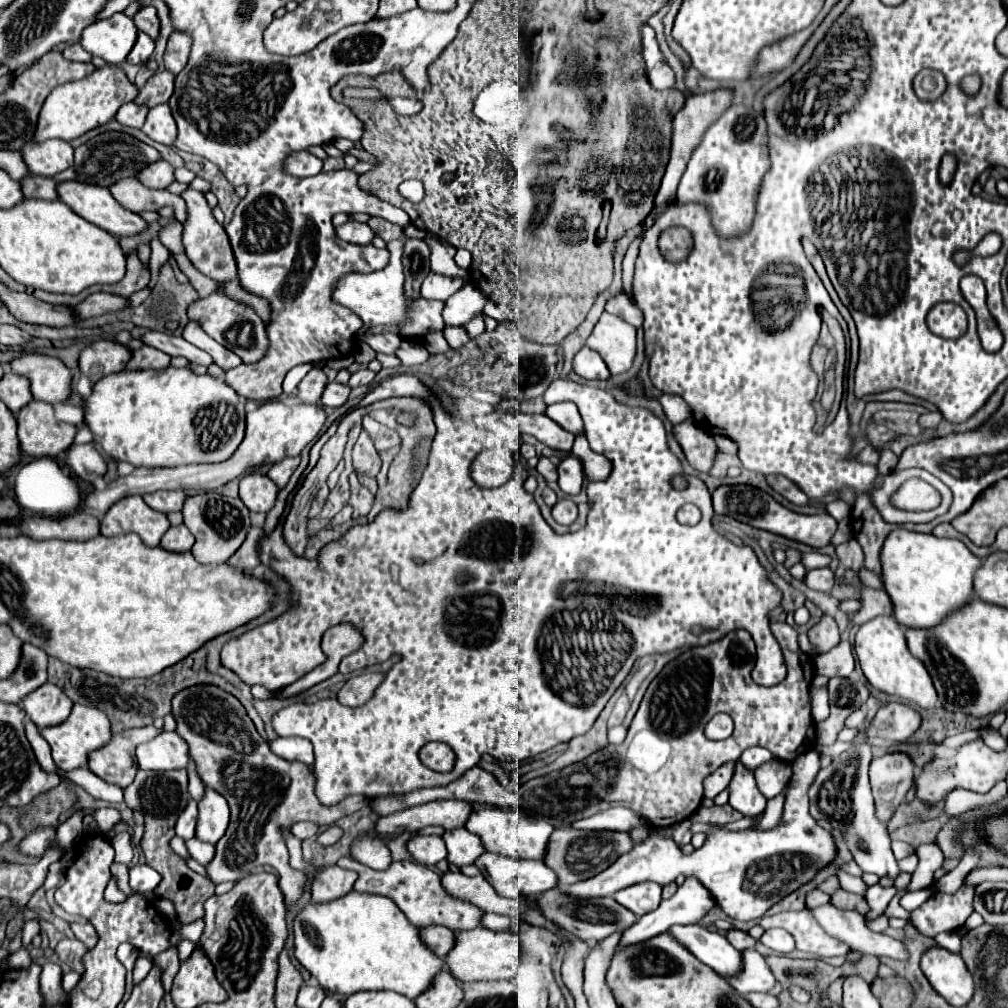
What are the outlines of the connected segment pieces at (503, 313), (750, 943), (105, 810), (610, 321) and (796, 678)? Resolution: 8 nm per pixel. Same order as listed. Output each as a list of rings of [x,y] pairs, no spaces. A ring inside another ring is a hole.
[[[489,303],[489,305],[485,307],[485,315],[493,317],[493,319],[497,319],[497,321],[511,319],[511,311],[509,311],[509,307],[501,307],[501,305],[497,305],[497,303]]]
[[[731,929],[727,933],[727,939],[731,941],[731,945],[735,945],[735,949],[739,951],[745,951],[745,949],[755,949],[755,939],[749,937],[745,931],[739,931],[739,929]]]
[[[101,807],[95,811],[95,821],[103,833],[107,833],[115,823],[119,823],[119,819],[121,819],[121,815],[113,807]]]
[[[603,313],[591,337],[587,339],[587,345],[601,355],[611,375],[625,373],[633,367],[637,355],[635,329],[629,323],[625,323],[621,317]]]
[[[773,623],[773,633],[783,649],[787,663],[787,677],[775,687],[761,687],[751,679],[754,667],[756,647],[751,635],[745,629],[727,633],[723,639],[709,643],[705,647],[693,647],[681,653],[677,659],[667,663],[663,671],[651,681],[637,715],[631,721],[627,739],[623,745],[607,745],[605,749],[589,755],[587,759],[569,765],[561,771],[531,779],[521,787],[523,809],[559,819],[559,821],[577,821],[599,811],[605,811],[613,805],[623,805],[637,811],[641,817],[651,821],[653,827],[669,827],[689,819],[703,801],[703,779],[719,769],[727,761],[737,761],[741,753],[749,747],[767,747],[775,753],[777,759],[791,763],[801,753],[813,749],[815,741],[815,723],[809,707],[809,685],[815,675],[813,659],[799,649],[797,631],[787,623]],[[727,713],[735,723],[735,733],[723,741],[709,741],[703,735],[707,721],[717,715]]]

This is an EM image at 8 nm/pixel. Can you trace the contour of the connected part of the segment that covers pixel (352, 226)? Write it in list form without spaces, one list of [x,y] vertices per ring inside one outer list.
[[[347,221],[345,225],[337,227],[337,237],[347,241],[347,243],[355,243],[355,245],[369,245],[375,237],[373,229],[365,223],[357,223],[357,221]]]

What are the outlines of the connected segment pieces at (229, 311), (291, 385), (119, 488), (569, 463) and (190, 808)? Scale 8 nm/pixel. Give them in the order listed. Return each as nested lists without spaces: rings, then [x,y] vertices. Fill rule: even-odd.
[[[219,285],[219,291],[211,293],[209,297],[197,299],[193,305],[189,305],[187,315],[189,315],[189,319],[197,321],[203,327],[203,331],[209,333],[215,341],[219,341],[221,345],[225,345],[227,349],[237,353],[245,363],[255,363],[255,361],[263,359],[269,349],[265,323],[257,317],[257,313],[251,307],[227,297],[223,291],[223,285]]]
[[[309,363],[309,365],[297,365],[297,367],[293,367],[289,373],[287,373],[287,377],[285,377],[285,381],[283,381],[283,393],[285,395],[291,395],[291,393],[295,393],[295,389],[297,389],[297,385],[299,385],[299,381],[309,373],[313,369],[313,365]]]
[[[279,399],[273,401],[265,401],[261,403],[257,409],[247,413],[247,431],[245,431],[245,439],[241,441],[241,445],[237,447],[237,451],[233,453],[231,459],[223,461],[223,463],[211,463],[211,465],[187,465],[187,467],[173,467],[173,469],[135,469],[131,475],[127,477],[119,477],[115,479],[111,485],[107,485],[105,491],[93,491],[87,495],[85,505],[87,509],[105,513],[109,511],[109,507],[113,503],[117,503],[123,497],[129,495],[145,495],[145,493],[153,493],[159,489],[185,489],[185,491],[193,491],[193,489],[219,489],[225,483],[255,471],[257,467],[261,467],[263,463],[277,463],[285,457],[293,457],[299,455],[303,451],[303,447],[317,437],[317,433],[321,431],[321,427],[325,425],[325,411],[319,405],[307,405],[307,403],[297,403],[297,405],[285,405]]]
[[[565,457],[559,463],[559,487],[567,495],[577,495],[583,485],[583,467],[577,457]]]
[[[190,799],[185,807],[185,811],[179,815],[177,819],[177,825],[175,825],[175,831],[181,839],[191,839],[195,837],[195,828],[197,825],[197,802]]]

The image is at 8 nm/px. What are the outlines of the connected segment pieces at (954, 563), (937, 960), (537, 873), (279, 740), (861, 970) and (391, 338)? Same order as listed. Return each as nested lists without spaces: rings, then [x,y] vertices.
[[[895,529],[885,539],[881,551],[881,579],[893,601],[893,617],[899,625],[907,629],[933,629],[973,599],[973,577],[983,561],[959,539],[939,539],[927,533]]]
[[[933,947],[921,957],[921,971],[931,987],[953,1007],[963,1007],[973,999],[975,985],[961,955],[943,947]]]
[[[483,853],[475,865],[503,897],[533,897],[557,887],[555,871],[549,869],[543,861],[521,861],[495,853]]]
[[[277,737],[275,741],[269,741],[269,747],[275,755],[285,757],[289,761],[301,761],[305,765],[313,765],[314,752],[312,743],[301,737]]]
[[[873,955],[863,957],[855,965],[843,965],[843,971],[851,971],[851,975],[861,975],[861,979],[865,979],[869,985],[877,979],[877,969],[879,969],[879,959]]]
[[[381,333],[381,335],[369,335],[363,339],[377,351],[377,353],[395,353],[401,345],[401,337],[395,333]]]

